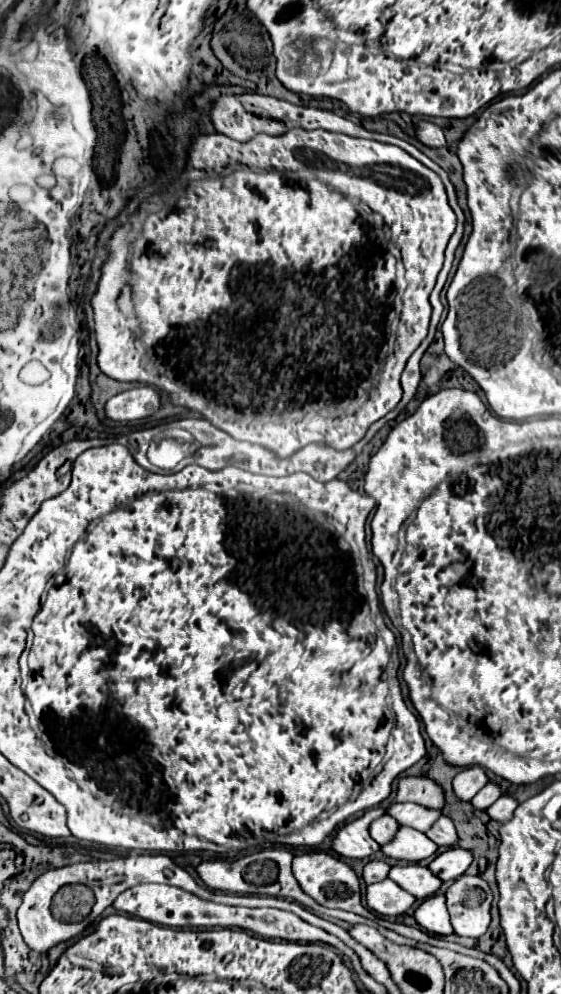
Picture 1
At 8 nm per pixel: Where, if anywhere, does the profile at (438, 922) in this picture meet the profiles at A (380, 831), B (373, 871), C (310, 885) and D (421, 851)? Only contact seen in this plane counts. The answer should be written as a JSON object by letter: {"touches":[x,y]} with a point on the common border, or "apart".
{"A":"apart","B":"apart","C":{"touches":[430,932]},"D":"apart"}

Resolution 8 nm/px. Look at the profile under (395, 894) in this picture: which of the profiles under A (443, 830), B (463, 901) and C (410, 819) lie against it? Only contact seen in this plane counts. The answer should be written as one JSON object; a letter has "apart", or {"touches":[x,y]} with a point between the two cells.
{"A":"apart","B":"apart","C":"apart"}

